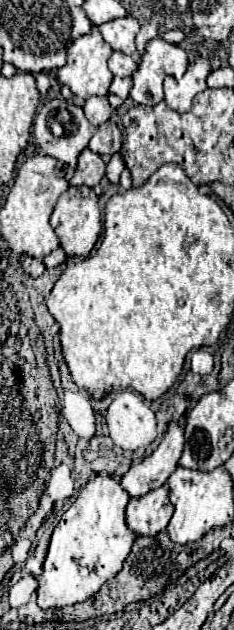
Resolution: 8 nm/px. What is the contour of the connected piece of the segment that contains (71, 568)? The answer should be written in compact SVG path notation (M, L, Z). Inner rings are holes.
M96 476L80 488L78 498L62 514L52 532L44 572L38 578L40 608L64 608L84 602L122 570L122 564L136 540L136 534L126 526L124 510L128 500L130 494L110 476Z

